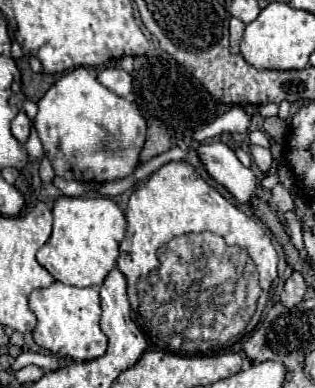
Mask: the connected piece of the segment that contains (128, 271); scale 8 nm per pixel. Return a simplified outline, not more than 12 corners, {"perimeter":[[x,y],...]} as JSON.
{"perimeter":[[168,162],[126,208],[118,270],[136,280],[176,236],[214,232],[244,248],[262,294],[278,254],[266,228],[212,188],[190,162]]}

